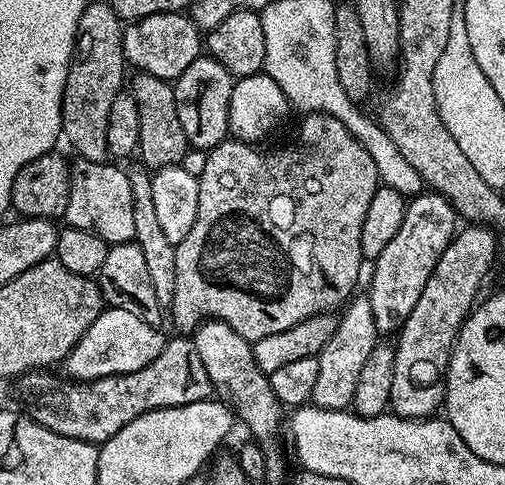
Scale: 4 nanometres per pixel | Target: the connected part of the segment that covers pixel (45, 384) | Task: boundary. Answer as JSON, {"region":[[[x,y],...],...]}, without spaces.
{"region":[[[187,336],[168,337],[163,351],[137,372],[114,374],[92,382],[62,380],[55,386],[51,372],[32,372],[18,379],[19,394],[23,397],[26,413],[49,432],[69,436],[73,440],[102,444],[108,442],[129,420],[137,420],[145,412],[170,406],[184,406],[206,402],[212,397],[213,387],[201,356],[197,356],[194,341]]]}

